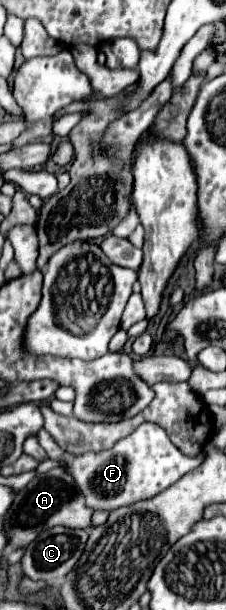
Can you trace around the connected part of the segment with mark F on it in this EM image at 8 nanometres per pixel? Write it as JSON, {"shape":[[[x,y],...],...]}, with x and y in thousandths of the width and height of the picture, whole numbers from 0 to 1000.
{"shape":[[[628,693],[566,716],[522,723],[496,736],[442,743],[398,739],[327,746],[310,739],[283,739],[195,703],[168,710],[168,723],[204,736],[221,752],[283,759],[283,772],[327,782],[345,805],[381,818],[381,831],[398,831],[407,838],[504,838],[522,831],[584,828],[655,815],[690,815],[903,756],[903,743],[876,743],[858,749],[814,746],[752,723],[735,707],[681,693]]]}

